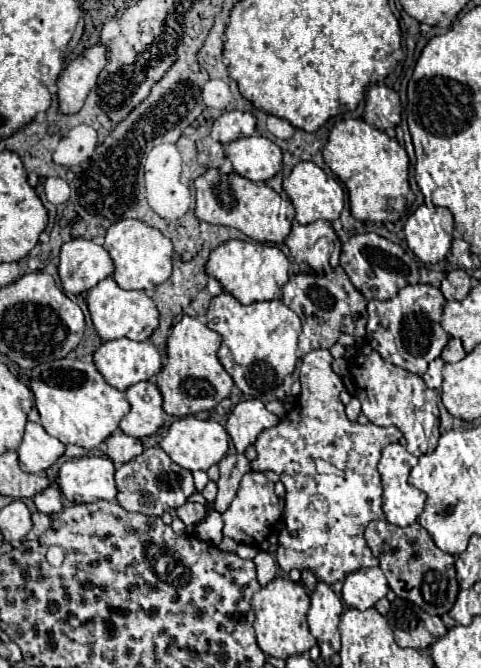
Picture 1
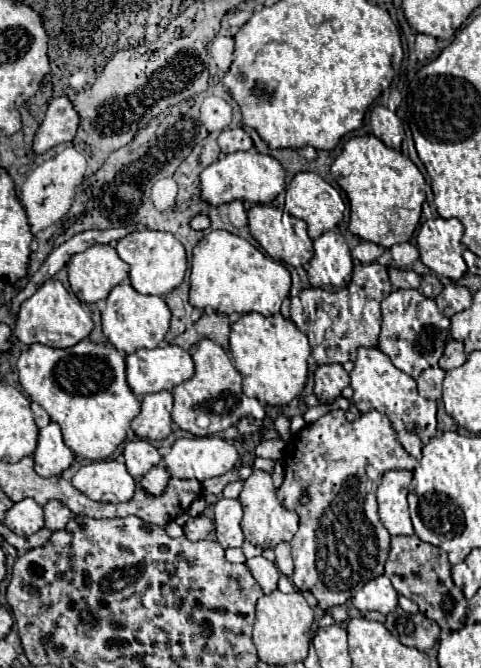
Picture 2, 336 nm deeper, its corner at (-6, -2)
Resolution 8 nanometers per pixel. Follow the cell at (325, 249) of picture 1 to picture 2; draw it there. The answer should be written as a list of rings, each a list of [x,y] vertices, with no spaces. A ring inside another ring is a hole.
[[[326,231],[322,237],[318,237],[314,241],[314,257],[308,265],[308,279],[314,287],[336,287],[336,289],[342,289],[350,283],[352,279],[352,257],[350,257],[350,247],[348,243],[344,241],[344,237],[336,231]]]

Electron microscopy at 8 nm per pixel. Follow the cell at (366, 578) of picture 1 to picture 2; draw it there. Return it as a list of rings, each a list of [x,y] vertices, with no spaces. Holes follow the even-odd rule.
[[[376,577],[372,581],[368,581],[352,599],[354,607],[362,613],[366,611],[380,611],[384,615],[388,615],[390,611],[394,611],[398,607],[398,593],[392,587],[388,577]]]

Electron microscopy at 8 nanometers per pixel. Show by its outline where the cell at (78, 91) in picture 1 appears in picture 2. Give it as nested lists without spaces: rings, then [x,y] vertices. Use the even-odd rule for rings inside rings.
[[[56,97],[48,105],[46,117],[44,117],[42,125],[38,127],[32,151],[36,155],[40,155],[40,153],[52,149],[54,145],[72,141],[74,135],[76,135],[78,123],[80,123],[78,113],[74,111],[74,107],[68,101],[68,97]]]

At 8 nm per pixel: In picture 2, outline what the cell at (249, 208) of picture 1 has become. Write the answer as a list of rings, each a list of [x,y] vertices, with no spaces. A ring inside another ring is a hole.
[[[254,205],[248,211],[248,229],[252,237],[260,243],[260,247],[276,261],[282,261],[292,267],[306,267],[314,257],[312,239],[308,237],[306,223],[280,209],[274,209],[270,205]]]

